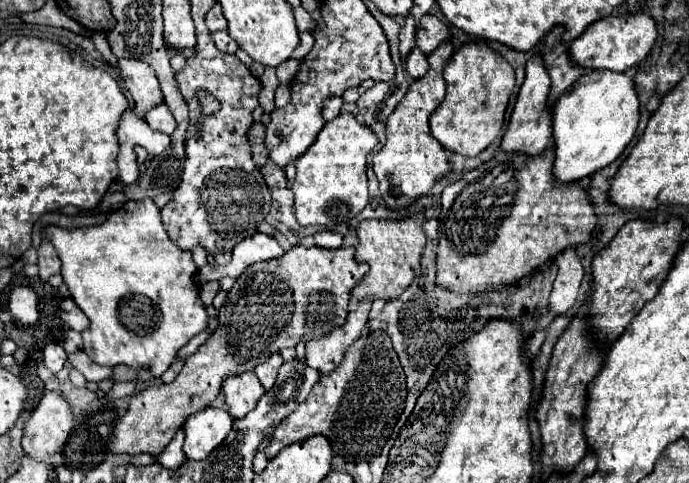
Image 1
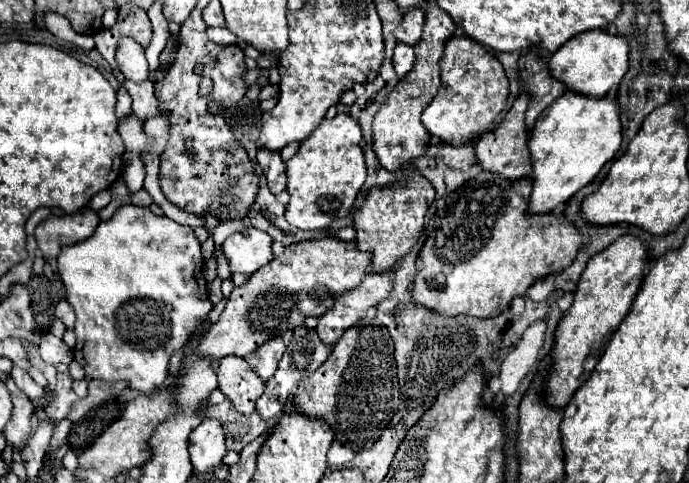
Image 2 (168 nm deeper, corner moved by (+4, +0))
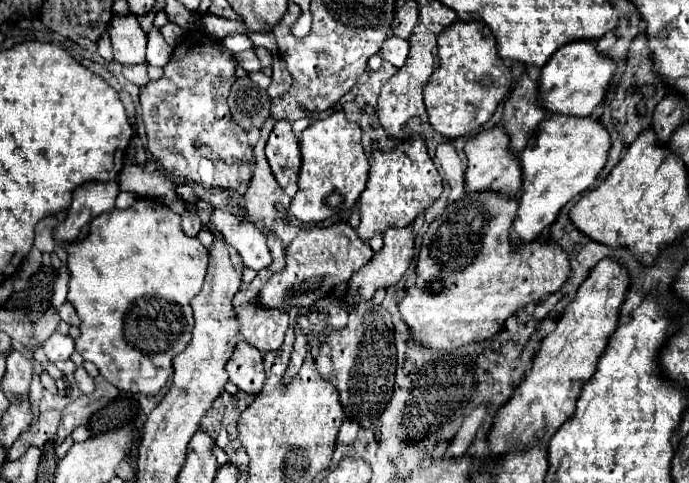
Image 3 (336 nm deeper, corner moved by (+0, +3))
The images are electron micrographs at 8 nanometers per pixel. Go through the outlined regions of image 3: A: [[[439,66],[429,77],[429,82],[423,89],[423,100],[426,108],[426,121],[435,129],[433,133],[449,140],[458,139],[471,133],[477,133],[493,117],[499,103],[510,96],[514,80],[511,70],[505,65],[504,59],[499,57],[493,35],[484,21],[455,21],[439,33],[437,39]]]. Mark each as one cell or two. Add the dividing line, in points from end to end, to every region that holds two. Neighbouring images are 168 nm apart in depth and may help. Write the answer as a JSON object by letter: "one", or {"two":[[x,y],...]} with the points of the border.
{"A":"one"}

